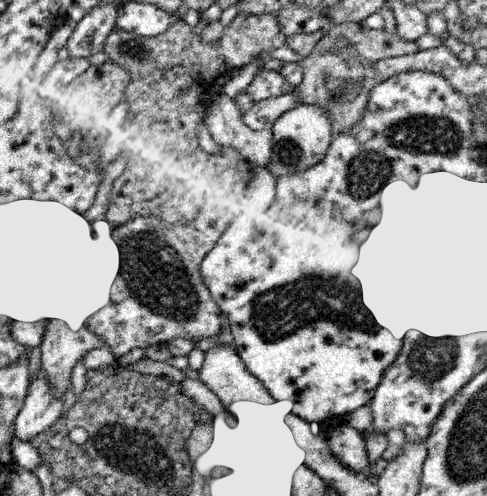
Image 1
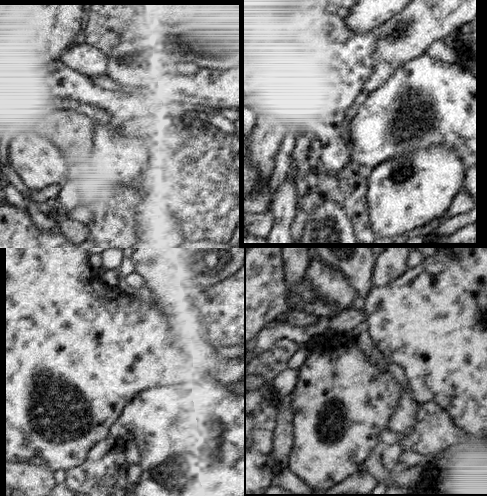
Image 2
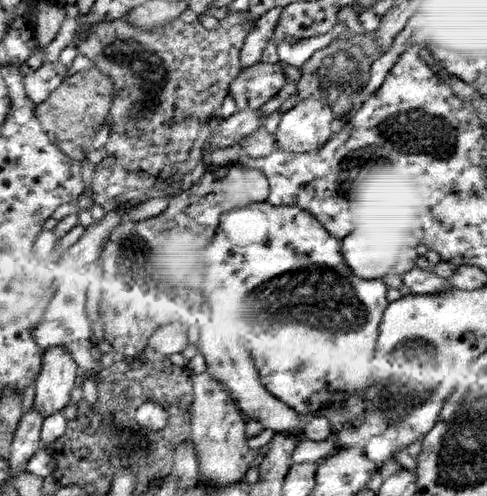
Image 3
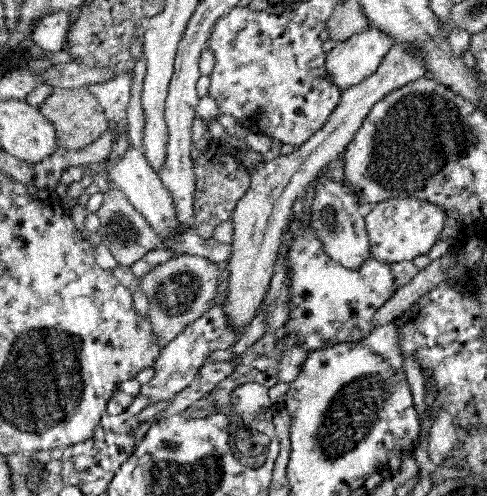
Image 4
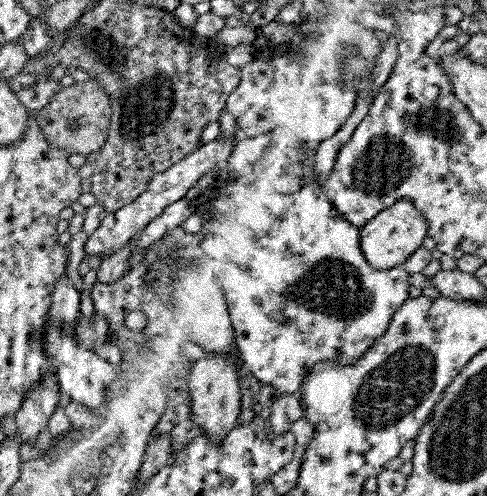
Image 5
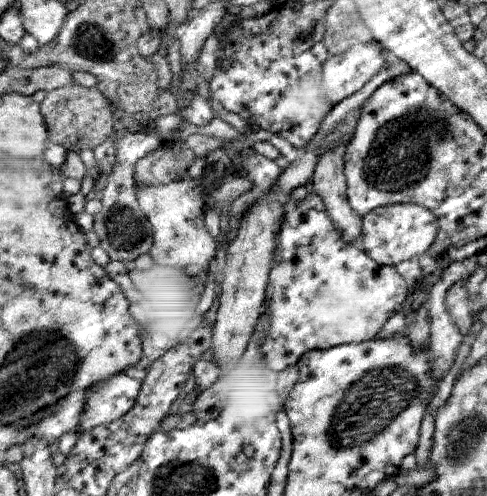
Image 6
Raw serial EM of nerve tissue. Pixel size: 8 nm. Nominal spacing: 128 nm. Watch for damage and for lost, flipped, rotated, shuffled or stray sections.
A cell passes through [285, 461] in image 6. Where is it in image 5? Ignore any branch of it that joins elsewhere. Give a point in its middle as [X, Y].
[284, 481]

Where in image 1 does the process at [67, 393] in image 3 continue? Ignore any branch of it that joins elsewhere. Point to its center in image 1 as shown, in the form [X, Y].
[66, 340]

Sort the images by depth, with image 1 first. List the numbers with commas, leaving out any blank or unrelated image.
1, 3, 5, 6, 4, 2

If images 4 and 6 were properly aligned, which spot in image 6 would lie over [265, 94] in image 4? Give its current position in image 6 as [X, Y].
[265, 94]

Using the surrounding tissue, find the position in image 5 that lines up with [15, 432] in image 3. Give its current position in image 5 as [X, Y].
[2, 437]

